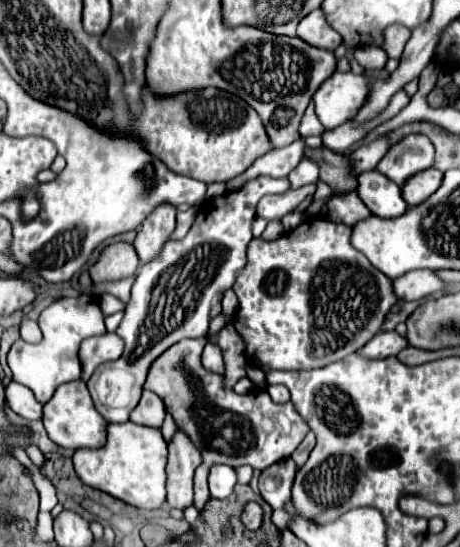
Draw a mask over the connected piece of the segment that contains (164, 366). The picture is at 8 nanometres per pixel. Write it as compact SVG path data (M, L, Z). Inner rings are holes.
M206 338L176 342L152 362L144 382L146 390L152 390L164 400L166 410L172 414L176 426L182 428L182 432L186 432L186 436L202 452L202 464L194 474L194 506L200 512L212 498L208 492L208 472L214 464L248 464L264 470L292 456L292 452L310 432L310 426L296 412L292 402L276 404L266 390L236 394L234 390L226 388L222 374L212 374L202 366L200 356L204 344Z

